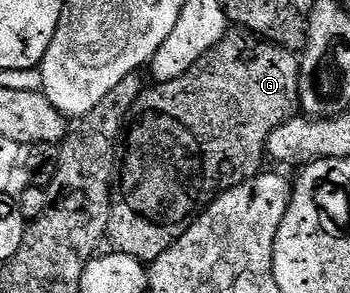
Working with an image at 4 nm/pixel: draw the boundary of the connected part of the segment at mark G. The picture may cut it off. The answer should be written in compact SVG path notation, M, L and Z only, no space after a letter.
M234 28L224 35L220 44L216 44L213 50L208 51L187 74L176 80L151 85L151 90L150 87L143 89L142 95L134 101L134 106L130 109L129 126L124 134L124 149L120 154L120 181L117 183L116 193L112 198L110 219L106 229L105 241L110 242L109 249L113 253L132 256L143 264L153 264L161 254L168 252L168 248L172 248L172 244L176 244L176 240L180 240L180 236L184 236L182 228L190 227L188 218L197 219L198 215L211 202L215 202L221 194L227 194L233 186L238 186L246 179L255 178L257 174L263 173L262 158L264 162L267 157L266 141L268 136L276 128L284 125L288 119L295 117L300 106L298 100L299 61L299 55L295 51L288 50L284 46L278 46L275 42L267 42L265 38L251 34L248 30Z

